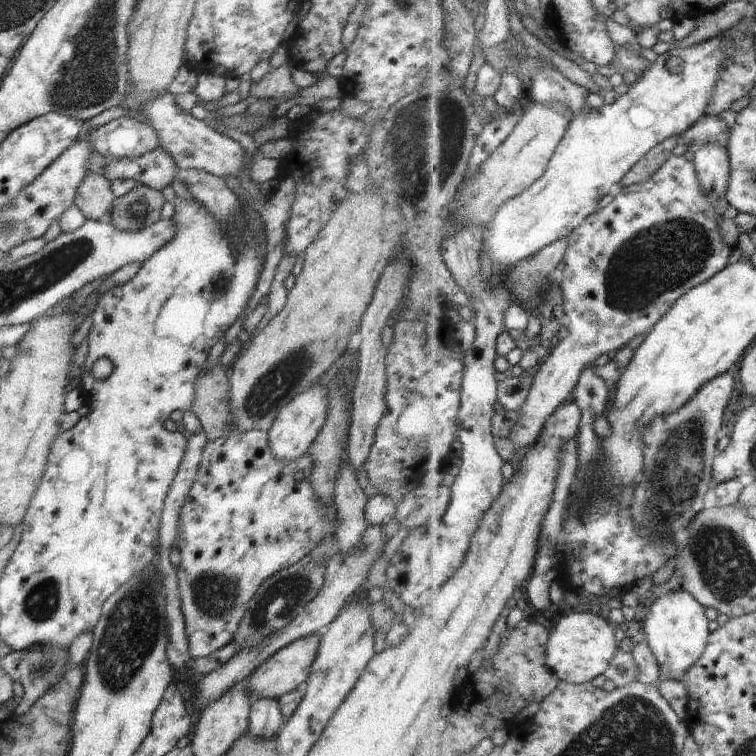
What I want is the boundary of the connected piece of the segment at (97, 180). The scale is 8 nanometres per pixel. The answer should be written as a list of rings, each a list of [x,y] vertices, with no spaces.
[[[88,173],[84,182],[80,182],[74,205],[86,217],[98,221],[109,213],[116,196],[112,192],[111,181],[103,175]]]

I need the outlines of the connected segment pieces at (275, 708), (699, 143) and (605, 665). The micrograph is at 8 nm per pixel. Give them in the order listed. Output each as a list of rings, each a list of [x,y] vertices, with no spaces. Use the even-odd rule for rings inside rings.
[[[256,700],[251,704],[249,730],[260,742],[277,736],[283,726],[284,718],[280,712],[278,700]]]
[[[708,115],[698,125],[689,129],[684,135],[680,136],[680,144],[688,144],[691,151],[708,146],[708,144],[720,144],[728,149],[730,145],[730,126],[726,124],[724,116]]]
[[[573,613],[561,618],[553,628],[548,642],[548,652],[546,652],[548,666],[560,680],[576,685],[606,675],[619,650],[614,629],[614,624],[610,624],[606,618],[595,613]]]

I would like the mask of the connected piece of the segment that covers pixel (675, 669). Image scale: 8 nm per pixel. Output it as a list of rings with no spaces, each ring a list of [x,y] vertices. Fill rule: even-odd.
[[[685,589],[658,596],[649,608],[650,612],[644,620],[646,640],[660,662],[664,679],[680,681],[680,678],[684,678],[694,669],[706,653],[706,646],[709,646],[712,635],[706,608],[694,594]]]

